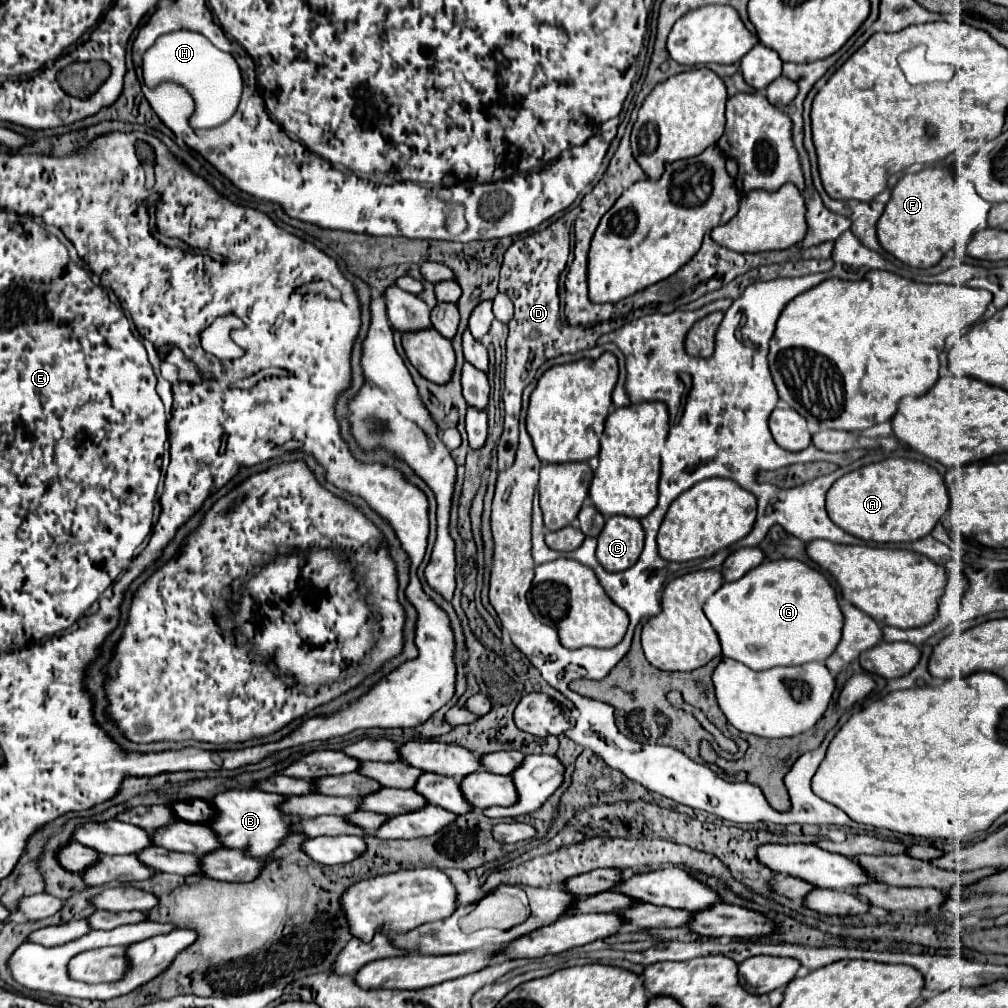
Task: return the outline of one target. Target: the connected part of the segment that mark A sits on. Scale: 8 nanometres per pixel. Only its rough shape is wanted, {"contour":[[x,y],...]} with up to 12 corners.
{"contour":[[887,457],[837,479],[831,521],[909,543],[949,509],[927,463]]}

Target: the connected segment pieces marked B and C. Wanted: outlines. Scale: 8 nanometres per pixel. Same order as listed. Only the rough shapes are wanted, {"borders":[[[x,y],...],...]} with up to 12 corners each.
{"borders":[[[229,789],[209,803],[225,849],[269,855],[291,833],[283,795]],[[609,517],[597,537],[607,571],[629,569],[645,533],[633,517]]]}

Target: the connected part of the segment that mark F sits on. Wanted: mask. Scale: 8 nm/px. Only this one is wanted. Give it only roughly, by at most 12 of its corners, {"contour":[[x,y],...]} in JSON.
{"contour":[[985,145],[895,183],[877,239],[909,267],[937,265],[987,229],[969,183]]}

